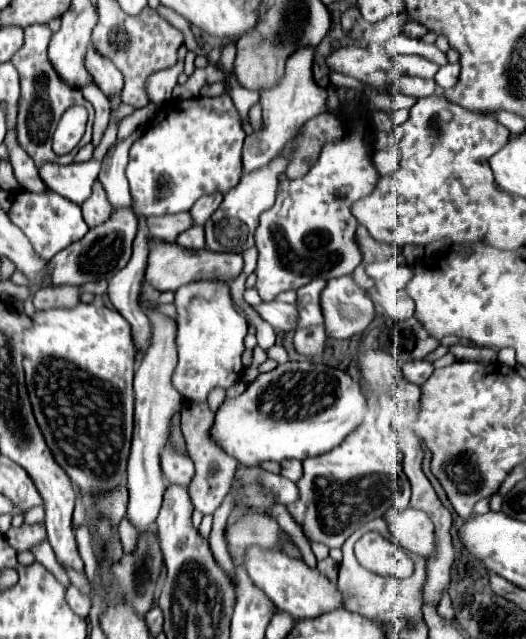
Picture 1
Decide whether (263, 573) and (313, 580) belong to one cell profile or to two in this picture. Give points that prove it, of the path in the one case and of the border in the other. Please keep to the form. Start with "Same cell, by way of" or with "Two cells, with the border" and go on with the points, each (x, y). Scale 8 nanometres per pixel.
Same cell, by way of (300, 586)

